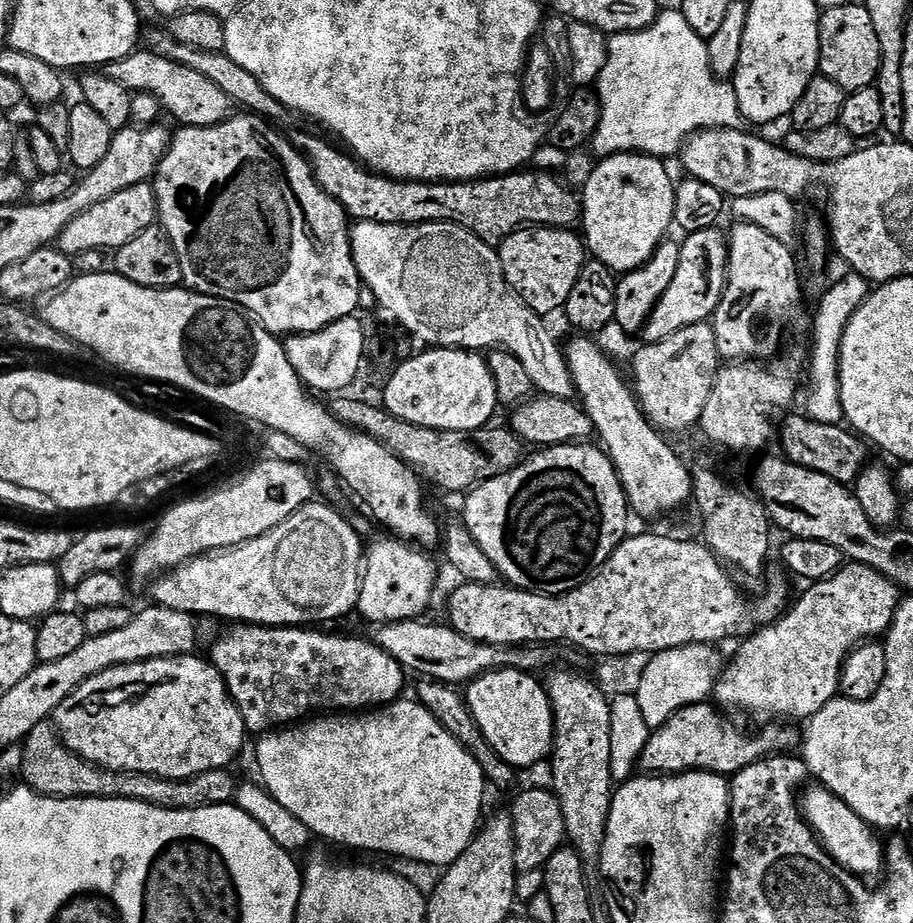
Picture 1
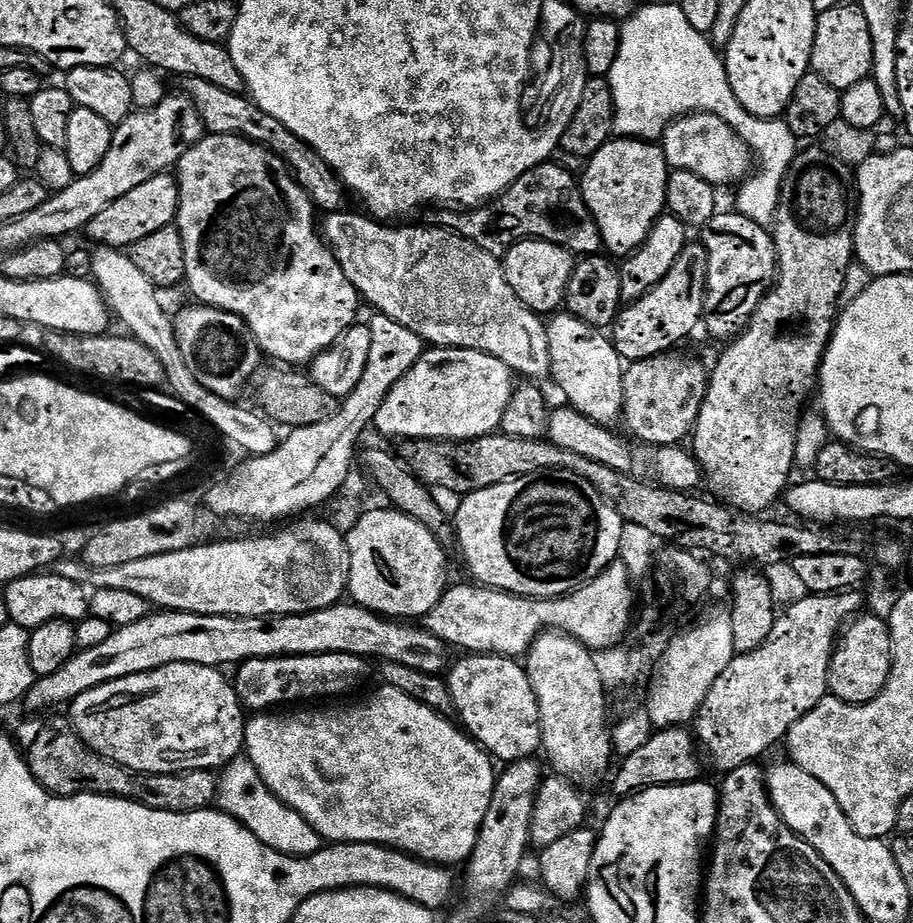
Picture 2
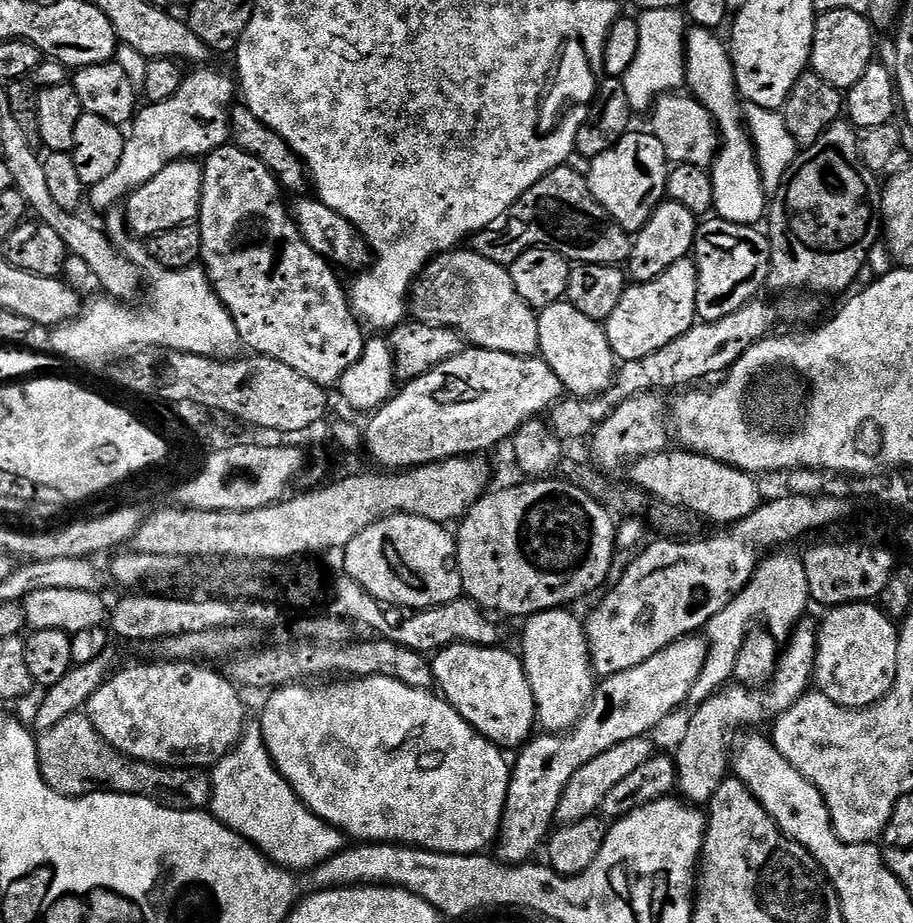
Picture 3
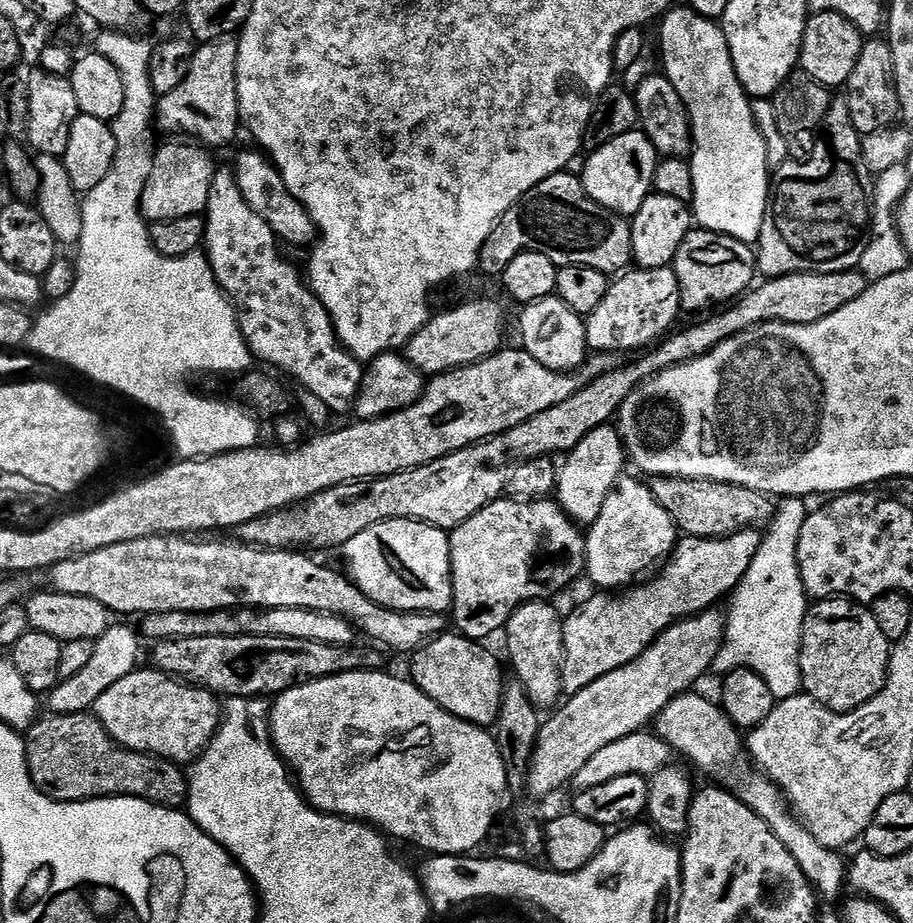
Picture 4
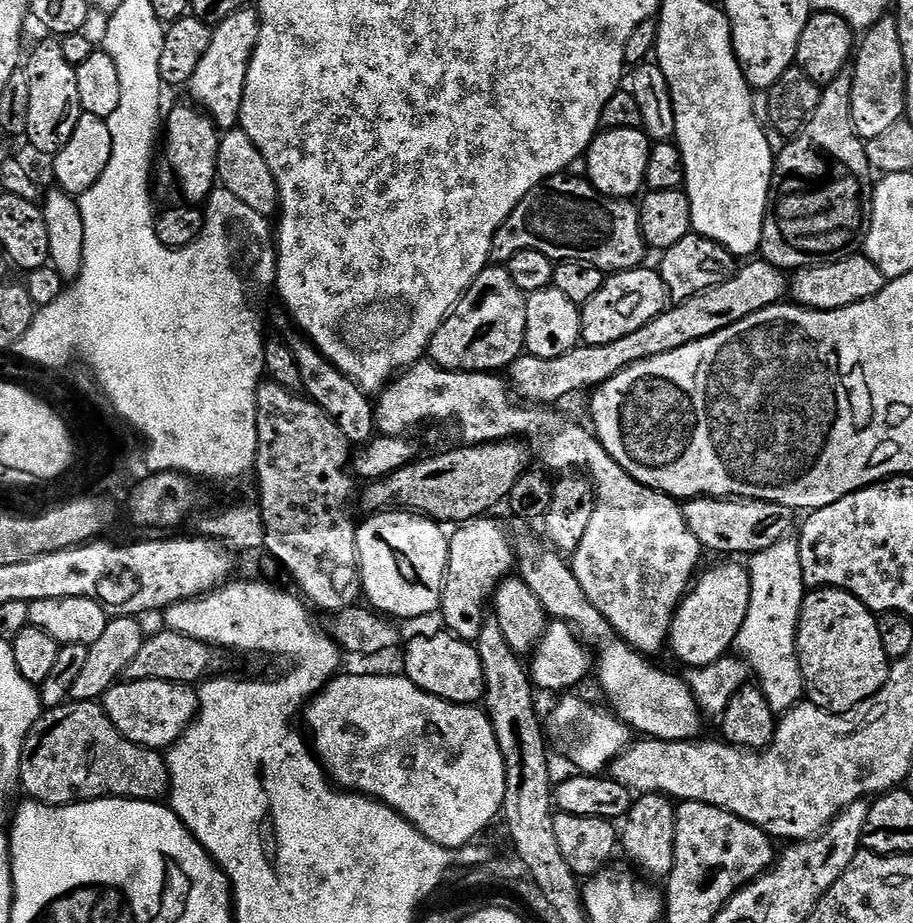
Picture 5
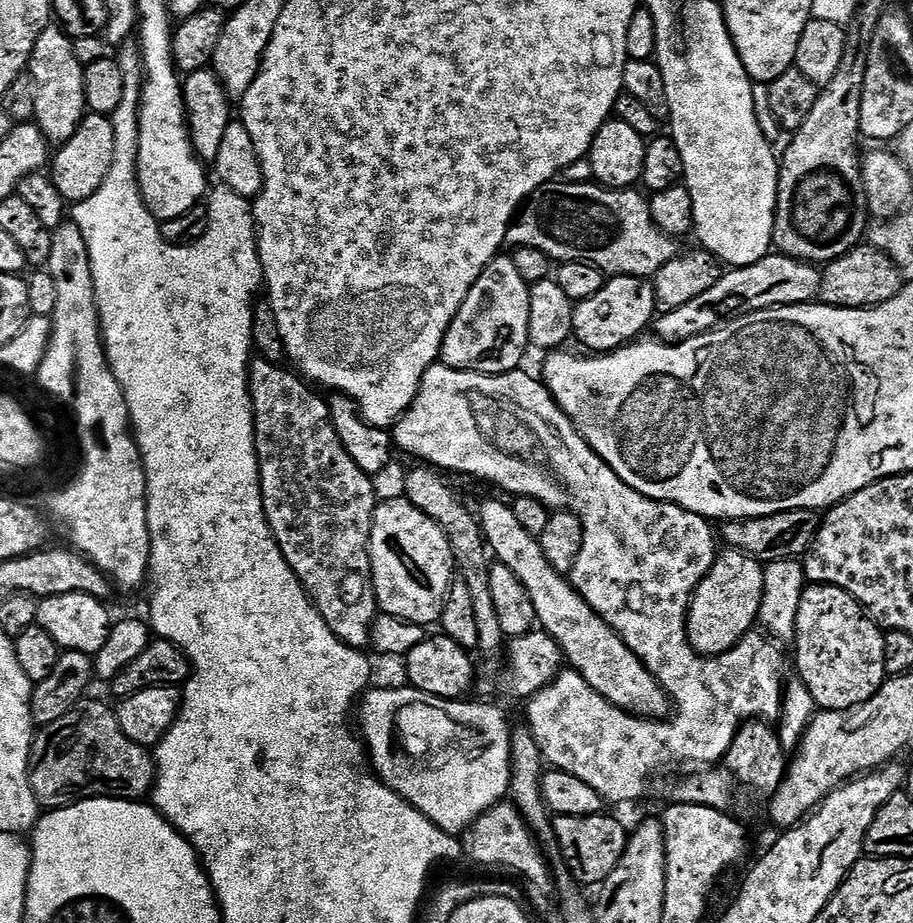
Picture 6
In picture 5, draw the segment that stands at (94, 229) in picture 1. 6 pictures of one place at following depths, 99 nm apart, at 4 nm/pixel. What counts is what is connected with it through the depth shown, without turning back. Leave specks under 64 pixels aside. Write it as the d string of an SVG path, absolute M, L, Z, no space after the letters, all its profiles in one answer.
M191 102L180 104L177 108L167 109L166 119L162 124L162 152L168 155L168 164L180 183L180 192L185 196L187 203L192 206L200 206L212 195L212 189L217 187L218 177L218 154L221 140L221 129L216 127L214 121L209 118L207 112L201 110Z

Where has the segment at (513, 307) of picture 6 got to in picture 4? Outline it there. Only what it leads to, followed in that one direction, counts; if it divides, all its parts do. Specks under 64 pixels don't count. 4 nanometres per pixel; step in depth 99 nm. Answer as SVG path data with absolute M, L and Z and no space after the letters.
M472 300L469 304L460 304L457 308L450 309L449 312L439 312L437 311L429 318L426 326L422 326L422 330L418 330L418 334L414 334L414 338L410 338L410 342L402 349L405 360L408 360L425 377L441 376L444 372L453 372L456 368L477 364L480 360L485 360L487 356L501 351L502 345L505 343L505 341L503 342L504 308L498 301Z

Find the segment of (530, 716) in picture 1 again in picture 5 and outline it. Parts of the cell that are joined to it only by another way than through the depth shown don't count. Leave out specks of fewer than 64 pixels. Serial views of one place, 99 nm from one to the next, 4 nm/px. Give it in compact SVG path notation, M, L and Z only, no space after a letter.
M440 630L437 636L416 636L403 649L403 675L419 686L423 692L449 700L452 704L476 706L484 698L484 675L482 662L475 647L467 640L458 640L447 631Z

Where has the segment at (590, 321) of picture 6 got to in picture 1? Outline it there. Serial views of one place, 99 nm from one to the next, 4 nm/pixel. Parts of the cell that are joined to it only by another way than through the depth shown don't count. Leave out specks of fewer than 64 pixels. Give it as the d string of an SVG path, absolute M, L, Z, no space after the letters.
M719 227L707 228L683 237L678 274L674 274L674 282L670 282L644 327L642 336L647 343L656 344L670 338L670 334L678 334L678 330L686 330L686 326L705 323L716 315L724 285L728 283L728 242L725 233L720 231Z

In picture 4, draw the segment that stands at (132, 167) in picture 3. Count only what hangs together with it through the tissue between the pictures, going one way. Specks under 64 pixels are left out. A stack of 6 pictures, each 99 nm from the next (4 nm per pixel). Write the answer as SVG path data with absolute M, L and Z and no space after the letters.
M225 38L222 40L209 40L201 43L197 47L194 58L190 62L190 74L186 74L186 82L180 83L175 90L170 90L170 94L159 97L156 105L156 114L154 117L154 124L157 129L160 128L164 132L172 132L168 134L175 134L180 138L191 138L193 141L199 142L201 145L207 146L209 149L217 150L223 144L228 144L236 136L236 131L241 131L242 121L240 119L240 103L238 102L238 43L235 39Z

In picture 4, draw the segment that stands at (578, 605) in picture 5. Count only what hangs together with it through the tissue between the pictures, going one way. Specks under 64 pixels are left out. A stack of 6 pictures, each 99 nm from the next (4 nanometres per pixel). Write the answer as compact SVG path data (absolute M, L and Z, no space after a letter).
M696 690L674 697L656 717L654 731L672 747L673 753L680 755L681 752L702 771L713 772L723 787L750 806L750 810L757 812L772 827L772 833L780 839L782 846L794 854L794 862L802 866L806 878L821 897L836 896L846 888L846 860L840 857L843 855L822 846L822 842L818 842L818 838L814 838L814 834L810 834L810 830L790 811L790 805L775 781L753 767L746 755L745 741L740 741L741 729L736 727L715 699L707 700L699 696Z

